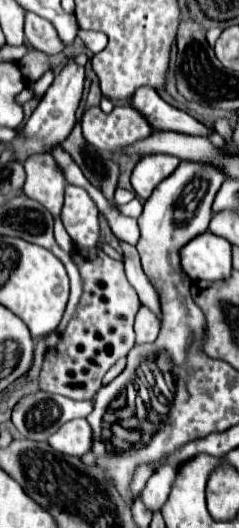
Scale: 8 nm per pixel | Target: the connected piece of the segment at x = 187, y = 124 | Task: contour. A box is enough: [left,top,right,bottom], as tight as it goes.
[132,86,210,136]

